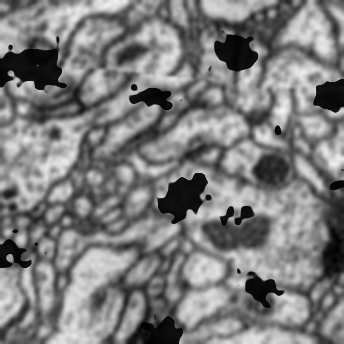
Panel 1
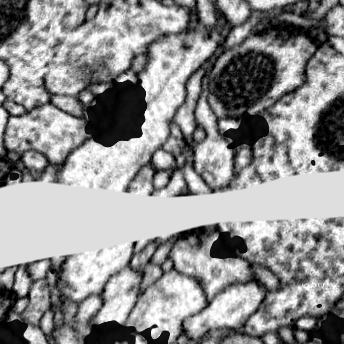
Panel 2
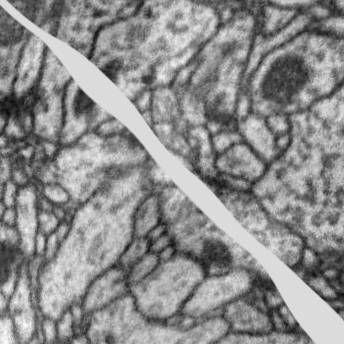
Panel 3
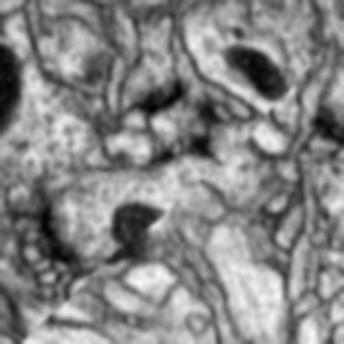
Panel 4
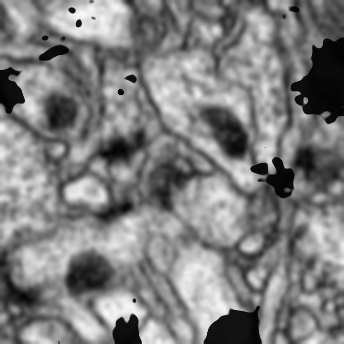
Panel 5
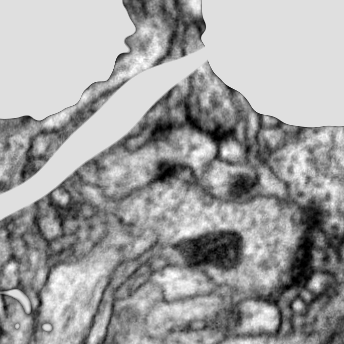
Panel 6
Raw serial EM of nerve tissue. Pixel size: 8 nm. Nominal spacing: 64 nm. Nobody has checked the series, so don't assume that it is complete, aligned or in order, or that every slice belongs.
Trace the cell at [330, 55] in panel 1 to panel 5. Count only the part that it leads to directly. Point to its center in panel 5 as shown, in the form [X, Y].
[19, 18]

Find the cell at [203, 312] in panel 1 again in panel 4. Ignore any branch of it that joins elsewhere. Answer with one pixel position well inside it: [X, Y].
[125, 302]

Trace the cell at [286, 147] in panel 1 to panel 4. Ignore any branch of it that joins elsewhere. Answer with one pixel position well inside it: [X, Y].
[136, 119]

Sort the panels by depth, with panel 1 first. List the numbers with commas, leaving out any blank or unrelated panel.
1, 6, 4, 5, 3, 2

